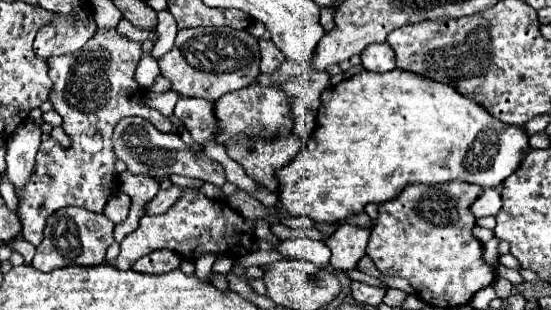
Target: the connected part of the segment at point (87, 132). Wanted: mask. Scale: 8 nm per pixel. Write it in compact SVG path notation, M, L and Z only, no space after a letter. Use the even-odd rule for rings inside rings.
M96 28L96 34L84 44L82 50L74 52L74 54L64 54L64 56L52 56L48 58L48 74L54 82L54 88L50 92L50 102L54 106L54 110L64 118L64 132L70 138L70 146L62 146L58 140L46 140L40 144L40 150L36 154L36 168L28 180L28 184L24 184L24 188L16 190L16 198L18 198L18 216L20 216L20 224L22 224L22 236L24 240L28 240L30 244L38 246L42 242L42 234L46 228L46 218L50 214L54 214L60 208L66 206L80 206L86 208L90 212L104 212L104 206L110 198L110 192L114 192L118 188L118 176L116 176L116 154L112 152L112 132L114 126L126 118L126 116L140 116L144 120L148 120L150 124L154 124L156 130L160 132L176 132L178 128L170 122L168 116L160 114L158 110L152 110L148 106L142 104L142 88L140 84L134 80L134 72L136 66L140 62L142 56L142 44L140 42L132 42L128 38L124 38L122 34L116 32L116 28Z

